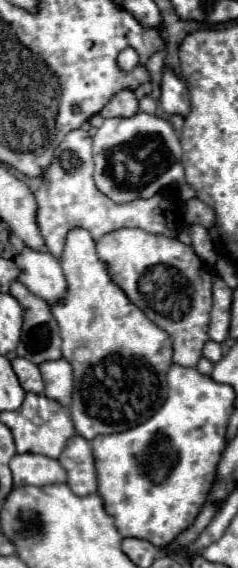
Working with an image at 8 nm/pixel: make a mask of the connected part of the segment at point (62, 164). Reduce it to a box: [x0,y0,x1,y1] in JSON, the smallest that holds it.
[36,129,182,257]

